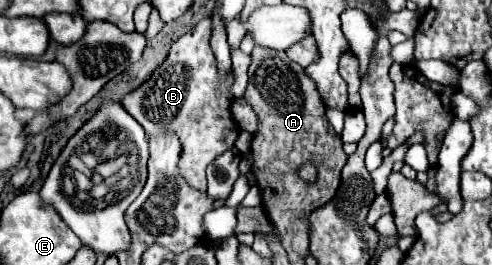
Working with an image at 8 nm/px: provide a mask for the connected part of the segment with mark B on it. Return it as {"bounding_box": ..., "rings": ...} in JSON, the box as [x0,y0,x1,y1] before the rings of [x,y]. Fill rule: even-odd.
{"bounding_box":[123,18,239,192],"rings":[[[203,18],[193,30],[173,42],[169,56],[151,74],[151,78],[123,98],[125,110],[143,126],[147,138],[165,134],[167,130],[177,134],[181,142],[179,174],[189,182],[191,188],[197,188],[201,192],[207,190],[205,168],[225,150],[229,150],[239,136],[239,130],[235,130],[237,124],[231,118],[229,110],[229,86],[233,80],[227,78],[225,82],[219,82],[217,62],[211,52],[209,38],[211,18]]]}

